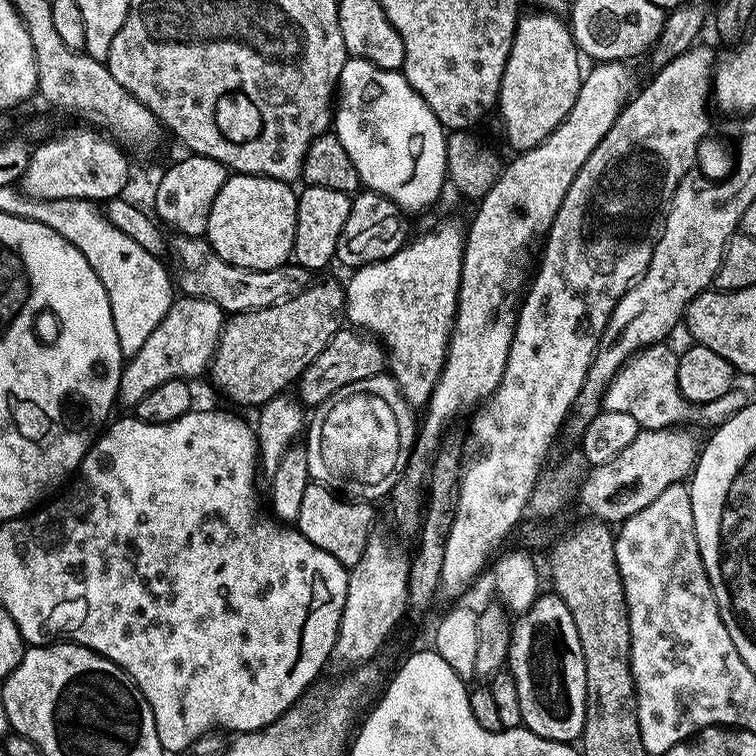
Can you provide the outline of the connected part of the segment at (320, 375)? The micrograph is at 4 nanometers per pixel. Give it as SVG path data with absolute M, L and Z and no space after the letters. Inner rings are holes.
M345 326L334 333L330 342L326 342L326 350L306 366L298 381L298 400L304 406L315 406L330 394L342 390L342 386L350 386L350 382L362 382L362 378L374 378L381 375L386 368L386 349L375 336L353 330Z

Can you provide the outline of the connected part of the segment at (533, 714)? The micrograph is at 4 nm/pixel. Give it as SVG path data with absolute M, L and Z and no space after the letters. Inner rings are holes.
M541 594L537 596L535 602L531 604L524 612L515 617L511 625L512 637L508 643L508 659L506 661L506 670L514 678L514 686L518 690L518 706L520 707L520 722L525 728L529 728L534 734L538 734L547 740L557 740L563 744L579 741L580 735L584 733L584 723L586 722L586 706L588 705L588 695L586 694L586 662L584 661L584 651L582 642L578 638L578 626L574 626L574 618L562 602L562 598L555 594Z

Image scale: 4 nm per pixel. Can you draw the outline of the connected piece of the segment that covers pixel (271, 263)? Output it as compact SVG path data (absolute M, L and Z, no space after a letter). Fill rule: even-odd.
M229 175L212 203L206 239L226 262L250 270L274 270L289 263L296 233L298 192L287 180Z

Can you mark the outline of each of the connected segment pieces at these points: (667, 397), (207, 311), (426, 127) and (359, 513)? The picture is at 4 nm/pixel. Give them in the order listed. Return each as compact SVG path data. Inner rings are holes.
M661 342L641 348L616 371L604 390L603 411L630 414L630 418L634 418L641 429L675 428L687 425L687 420L695 418L697 409L680 393L676 385L677 353L672 353L666 345Z
M181 295L173 299L170 310L166 310L166 318L162 318L162 322L154 326L154 334L146 338L146 346L123 365L117 396L119 405L136 405L154 390L154 386L162 386L162 382L191 381L192 376L200 376L203 372L205 375L216 353L225 319L224 311L206 298Z
M349 58L342 66L338 85L334 135L346 146L367 191L384 195L408 214L441 199L448 175L446 129L408 85L403 71L382 70L365 60Z
M309 483L306 495L302 498L302 510L298 510L298 518L295 523L298 531L302 533L314 546L326 550L345 568L351 570L362 558L362 554L368 545L368 539L374 534L372 528L372 508L368 504L351 504L348 500L339 500L331 487Z

